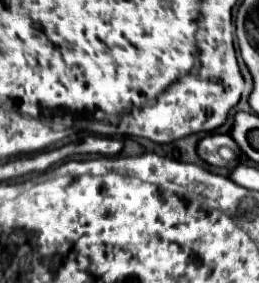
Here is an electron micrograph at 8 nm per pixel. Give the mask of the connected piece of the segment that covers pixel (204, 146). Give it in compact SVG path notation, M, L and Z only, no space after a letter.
M213 133L213 135L205 135L205 137L203 137L203 139L197 143L197 155L199 155L203 161L207 161L209 165L215 167L228 167L232 169L234 168L234 163L236 164L238 159L233 162L225 161L225 159L223 159L219 153L219 147L223 147L223 145L225 145L225 147L229 147L229 149L233 149L235 153L239 153L239 147L235 145L235 141L233 141L229 135L223 135L223 133Z

